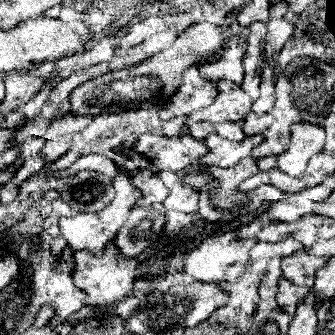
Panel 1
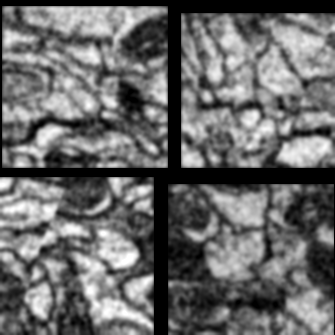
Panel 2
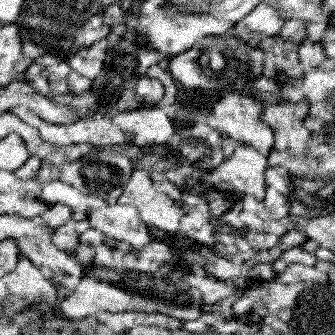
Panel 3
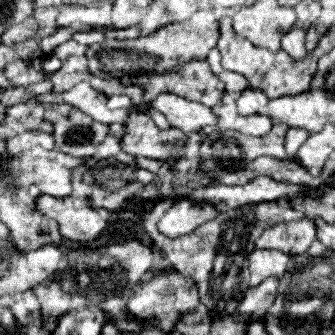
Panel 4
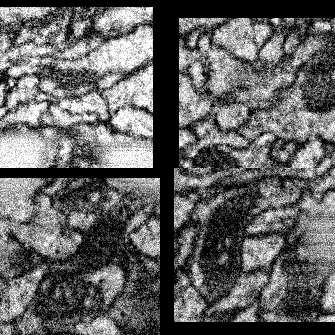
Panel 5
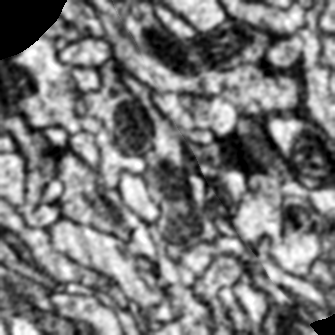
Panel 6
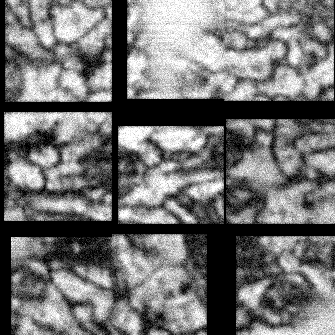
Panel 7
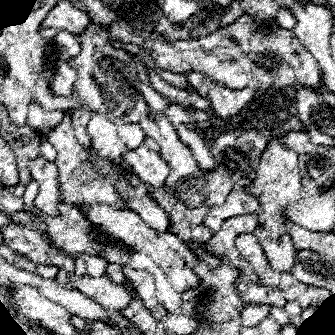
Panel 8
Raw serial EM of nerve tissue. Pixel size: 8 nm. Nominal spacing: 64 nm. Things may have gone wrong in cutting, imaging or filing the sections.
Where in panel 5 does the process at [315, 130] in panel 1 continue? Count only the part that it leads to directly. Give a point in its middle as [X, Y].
[304, 166]

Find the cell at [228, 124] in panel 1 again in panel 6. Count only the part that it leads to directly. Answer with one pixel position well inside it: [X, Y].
[83, 143]

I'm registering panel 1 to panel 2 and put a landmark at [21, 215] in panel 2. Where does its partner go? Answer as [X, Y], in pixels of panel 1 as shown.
[307, 229]

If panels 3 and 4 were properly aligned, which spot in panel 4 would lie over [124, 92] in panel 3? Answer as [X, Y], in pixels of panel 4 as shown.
[221, 243]

